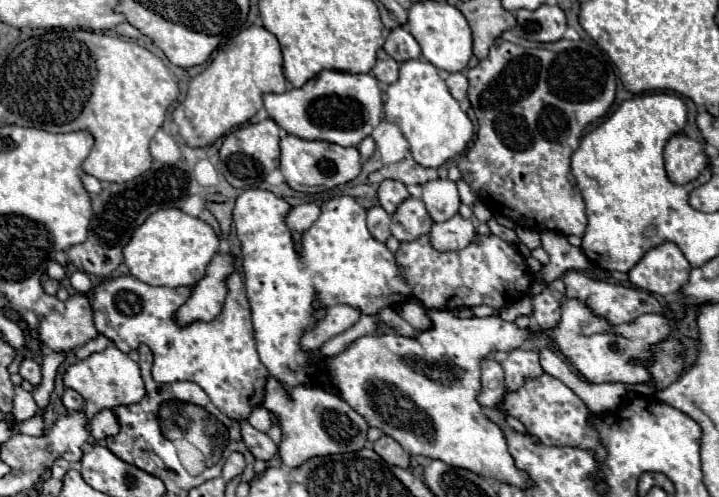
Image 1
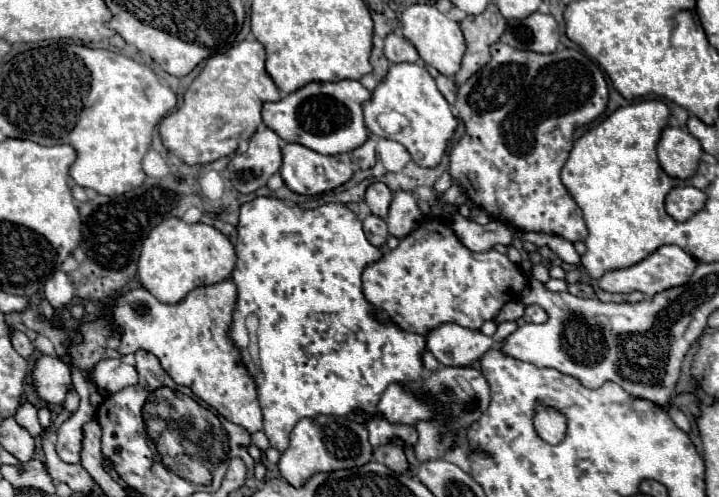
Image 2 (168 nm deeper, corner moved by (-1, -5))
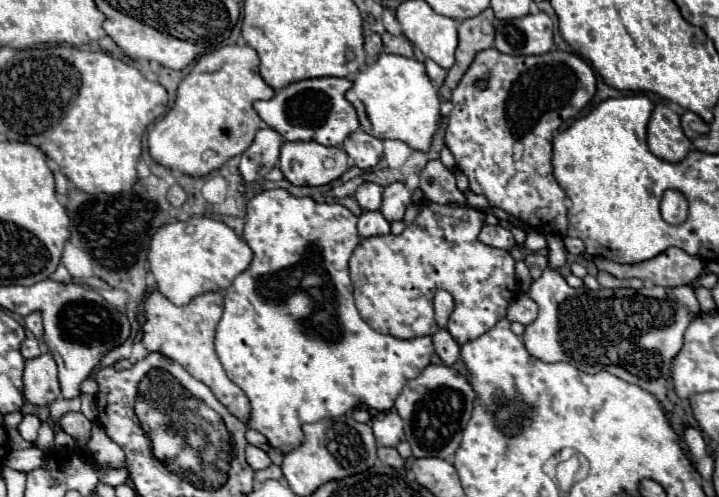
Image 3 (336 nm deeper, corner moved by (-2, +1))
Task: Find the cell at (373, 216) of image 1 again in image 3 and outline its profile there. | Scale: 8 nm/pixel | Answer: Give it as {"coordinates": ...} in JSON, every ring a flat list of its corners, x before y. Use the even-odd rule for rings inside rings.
{"coordinates":[[364,211,358,217,358,233,360,237,374,237,374,235,388,235,390,223,384,219,380,211]]}

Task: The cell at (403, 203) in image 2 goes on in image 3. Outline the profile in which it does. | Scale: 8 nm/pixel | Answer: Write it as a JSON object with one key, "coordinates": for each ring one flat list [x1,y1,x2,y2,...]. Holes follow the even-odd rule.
{"coordinates":[[392,183,392,185,384,187,380,211,390,223,400,221,410,203,412,203,412,193,406,189,406,185,404,183]]}

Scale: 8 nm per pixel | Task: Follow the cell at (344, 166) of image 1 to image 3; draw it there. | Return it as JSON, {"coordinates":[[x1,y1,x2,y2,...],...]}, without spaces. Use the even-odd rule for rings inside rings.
{"coordinates":[[286,141,278,167,292,185,326,185,348,171,348,155,342,147,324,147,316,141]]}

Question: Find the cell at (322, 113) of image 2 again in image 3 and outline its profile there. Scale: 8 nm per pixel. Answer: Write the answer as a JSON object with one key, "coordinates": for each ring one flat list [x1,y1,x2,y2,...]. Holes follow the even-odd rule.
{"coordinates":[[318,77,290,83,268,101,256,101,254,109,262,121,278,131,286,141,316,141,320,145,342,145,360,123,354,105,346,99,346,91,352,87,350,79]]}

